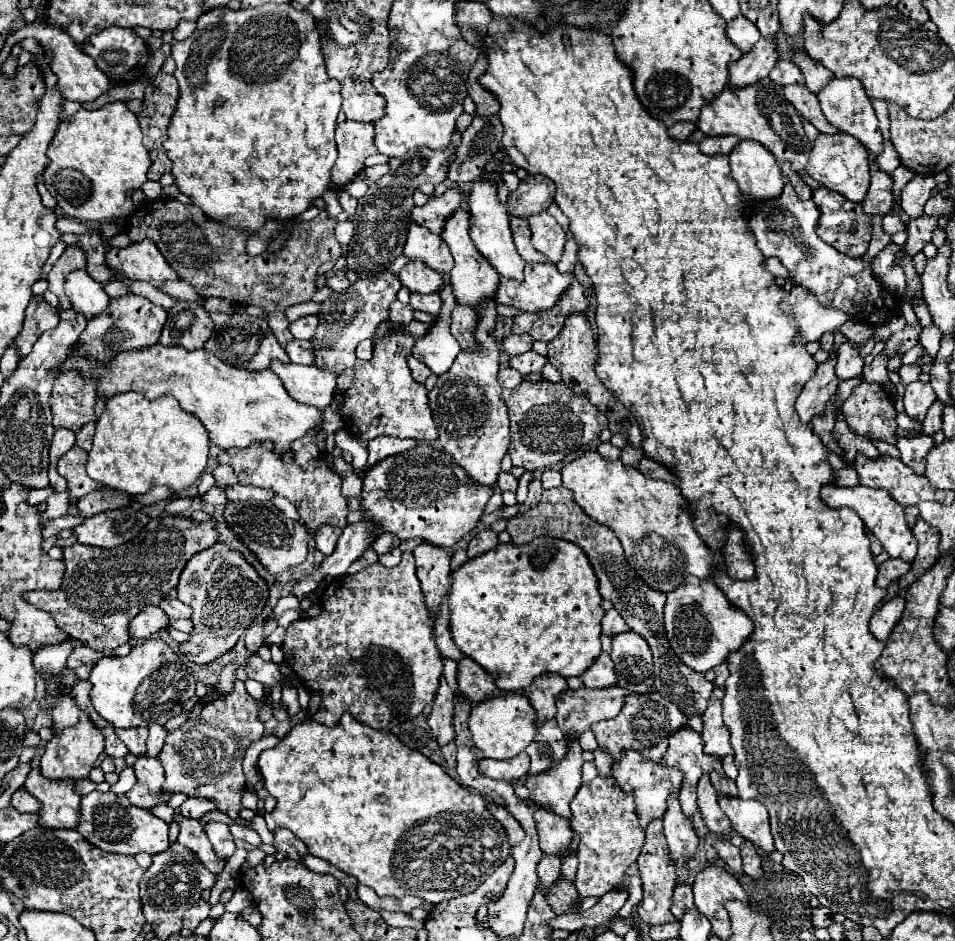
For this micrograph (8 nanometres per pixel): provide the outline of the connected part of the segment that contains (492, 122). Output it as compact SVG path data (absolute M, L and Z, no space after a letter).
M474 114L472 124L462 132L462 144L456 148L456 158L448 168L448 180L454 184L470 184L478 180L486 162L500 148L504 126L496 116L480 118Z

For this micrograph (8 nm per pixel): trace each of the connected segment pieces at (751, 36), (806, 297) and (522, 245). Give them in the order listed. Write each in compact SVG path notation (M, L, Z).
M738 16L734 20L728 22L728 28L726 28L726 34L728 38L742 50L742 52L748 52L752 50L752 46L760 40L760 32L756 30L756 26L746 20L744 16Z
M794 286L786 296L784 306L804 306L804 316L798 322L798 334L794 338L796 344L808 344L818 340L824 332L838 330L850 316L838 310L824 308L808 290L802 286Z
M510 216L510 230L512 230L512 236L514 236L514 244L516 244L516 248L518 248L518 252L524 260L546 262L546 258L538 250L534 250L532 244L530 244L530 226L528 226L526 218Z

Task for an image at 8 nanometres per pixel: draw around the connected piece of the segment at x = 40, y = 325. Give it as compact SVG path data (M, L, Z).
M32 296L28 310L26 310L24 328L14 340L14 346L20 358L26 357L32 351L40 334L57 326L60 320L59 312L60 310L50 306L42 296Z

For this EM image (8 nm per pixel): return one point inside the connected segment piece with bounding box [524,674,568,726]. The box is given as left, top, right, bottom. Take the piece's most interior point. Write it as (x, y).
(542, 694)

